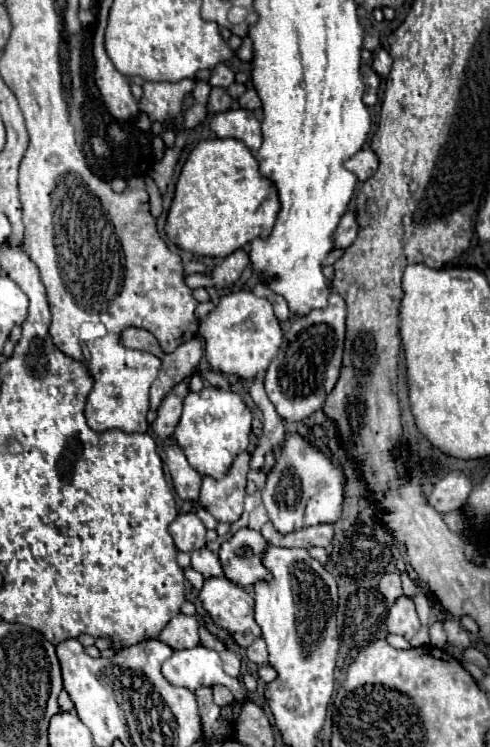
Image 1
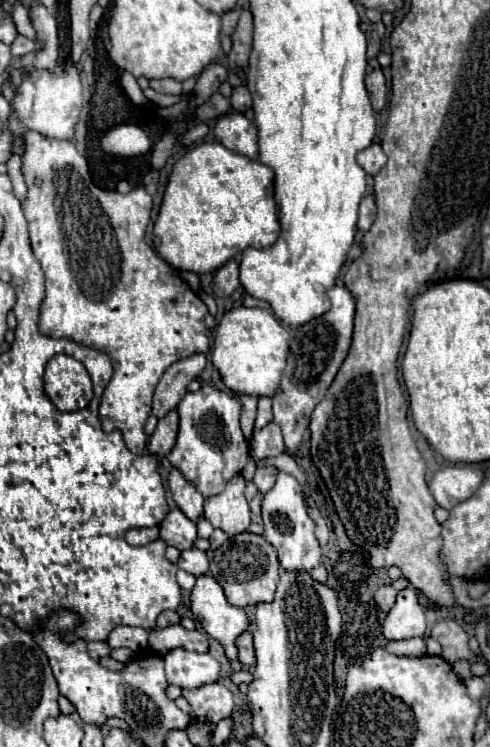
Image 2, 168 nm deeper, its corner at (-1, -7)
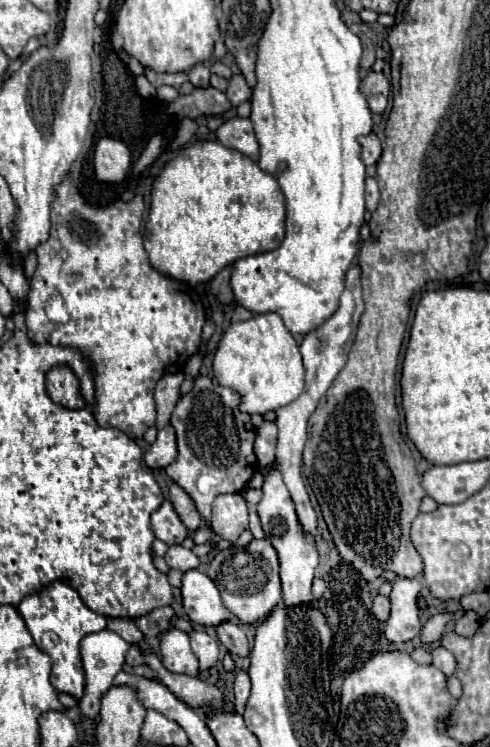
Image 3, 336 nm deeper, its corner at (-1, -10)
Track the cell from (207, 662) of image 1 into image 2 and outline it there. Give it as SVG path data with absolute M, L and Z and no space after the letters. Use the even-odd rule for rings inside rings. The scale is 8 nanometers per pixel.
M174 649L164 655L166 679L180 689L200 689L220 679L220 663L210 653Z

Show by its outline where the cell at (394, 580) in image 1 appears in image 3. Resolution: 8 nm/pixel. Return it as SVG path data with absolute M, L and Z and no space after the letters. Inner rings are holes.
M376 596L374 598L374 606L372 606L372 614L380 622L386 622L388 620L388 614L390 614L390 600L386 596Z

